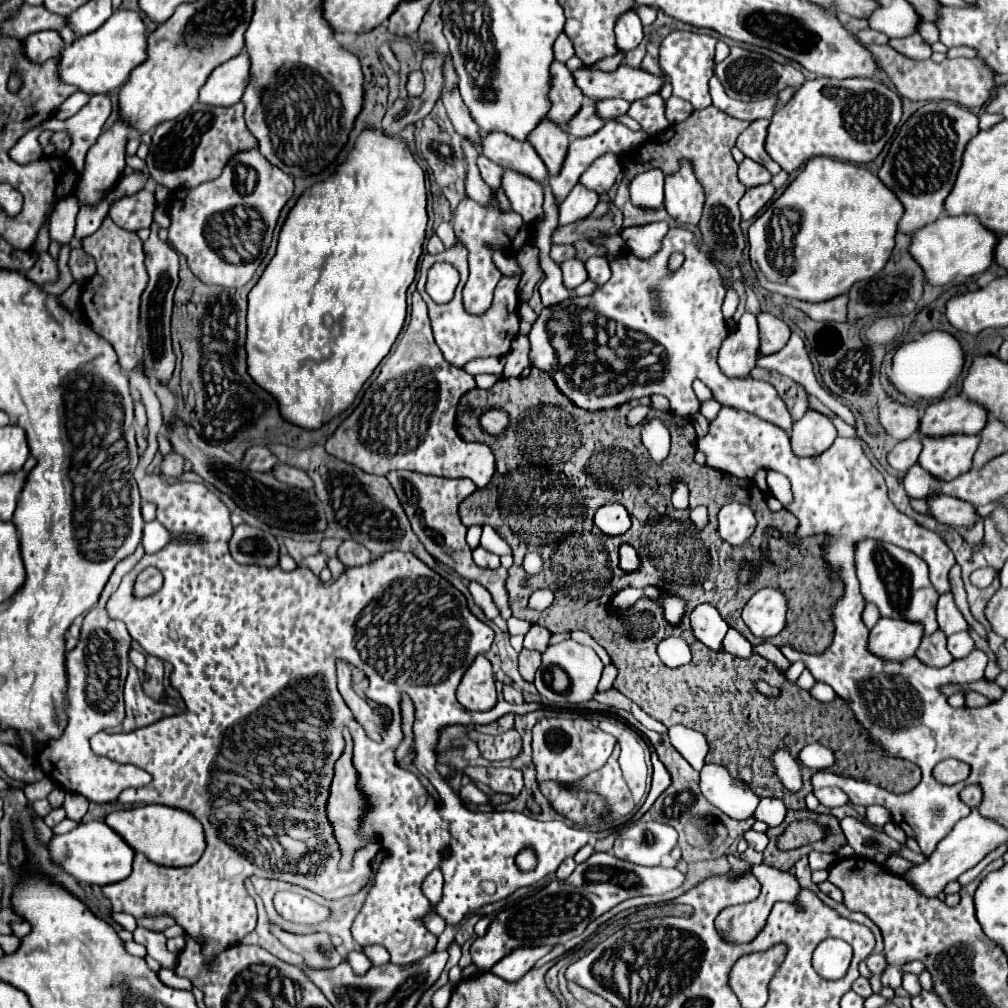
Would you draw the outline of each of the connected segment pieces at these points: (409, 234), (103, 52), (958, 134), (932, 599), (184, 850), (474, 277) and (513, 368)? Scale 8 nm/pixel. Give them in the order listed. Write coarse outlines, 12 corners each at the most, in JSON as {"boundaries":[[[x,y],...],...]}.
{"boundaries":[[[361,132],[249,292],[285,422],[345,412],[405,322],[425,174]],[[117,10],[59,60],[87,94],[123,86],[147,58],[147,26]],[[947,100],[901,126],[879,180],[901,232],[945,214],[979,118]],[[885,542],[857,544],[861,594],[881,616],[937,626],[927,564]],[[147,804],[111,812],[135,852],[163,866],[191,866],[205,852],[201,822]],[[465,198],[453,228],[469,252],[463,302],[481,314],[502,277],[493,252],[515,256],[533,224],[497,202]],[[529,338],[513,340],[503,376],[521,376],[531,368]]]}

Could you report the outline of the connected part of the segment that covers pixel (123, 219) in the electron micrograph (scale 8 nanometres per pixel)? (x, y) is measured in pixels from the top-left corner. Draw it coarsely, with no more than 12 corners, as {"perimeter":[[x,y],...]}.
{"perimeter":[[149,190],[125,196],[109,210],[129,232],[149,228],[155,196]]}

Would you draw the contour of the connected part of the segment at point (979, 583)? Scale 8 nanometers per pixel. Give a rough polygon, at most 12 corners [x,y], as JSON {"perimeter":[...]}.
{"perimeter":[[979,568],[971,584],[987,588],[997,576],[995,568]]}

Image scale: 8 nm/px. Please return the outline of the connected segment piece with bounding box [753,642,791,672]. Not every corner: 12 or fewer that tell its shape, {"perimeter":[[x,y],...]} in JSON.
{"perimeter":[[771,642],[753,646],[753,654],[787,670],[791,662]]}

